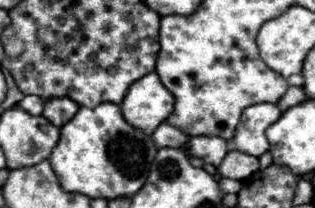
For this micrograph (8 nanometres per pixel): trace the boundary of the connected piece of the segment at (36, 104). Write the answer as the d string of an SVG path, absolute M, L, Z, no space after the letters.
M25 96L25 98L19 102L19 106L21 106L25 112L29 112L29 114L39 116L39 114L43 112L45 102L43 102L39 96Z

